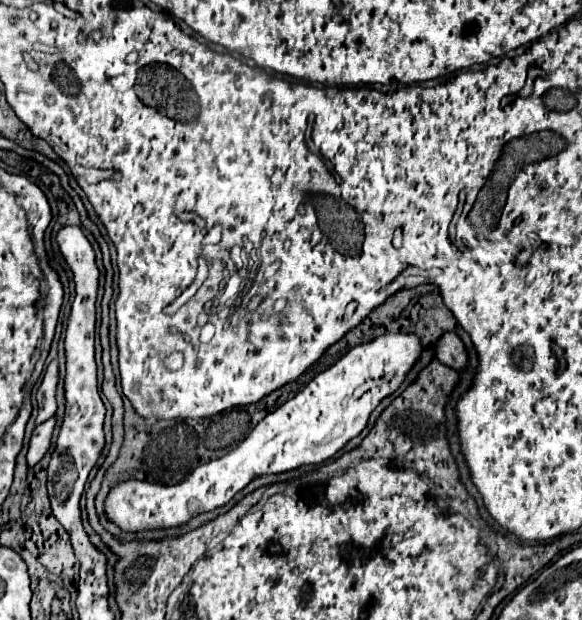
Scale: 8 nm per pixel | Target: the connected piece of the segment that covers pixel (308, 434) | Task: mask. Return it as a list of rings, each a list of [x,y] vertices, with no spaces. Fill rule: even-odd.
[[[384,334],[380,338],[374,338],[368,344],[354,346],[348,354],[344,354],[334,366],[328,370],[316,374],[300,394],[296,394],[292,400],[288,400],[284,406],[278,410],[270,412],[258,426],[248,434],[244,442],[240,442],[232,452],[226,456],[206,462],[198,466],[184,482],[174,484],[174,486],[160,486],[154,482],[142,482],[142,480],[126,480],[114,486],[106,498],[106,512],[110,520],[114,520],[122,530],[146,530],[146,528],[170,528],[170,526],[180,526],[184,524],[192,514],[212,510],[216,506],[226,504],[232,500],[232,496],[242,490],[252,478],[260,474],[280,474],[286,470],[294,470],[304,464],[318,464],[334,456],[348,440],[358,436],[366,422],[370,412],[376,408],[376,404],[392,394],[404,380],[406,372],[412,368],[412,364],[420,356],[420,340],[414,334]]]

